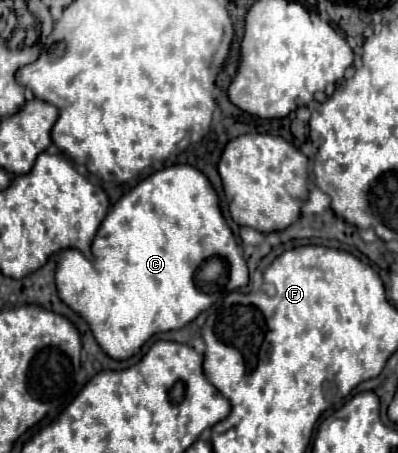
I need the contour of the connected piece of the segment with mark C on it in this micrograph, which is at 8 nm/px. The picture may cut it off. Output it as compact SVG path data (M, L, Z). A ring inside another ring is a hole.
M191 165L165 167L139 181L109 209L99 225L89 253L65 249L59 253L55 269L59 297L89 323L93 337L113 359L129 359L155 333L185 327L201 311L221 301L225 293L245 287L247 281L249 275L243 251L223 219L217 193L213 191L209 179ZM209 257L221 257L229 271L223 273L223 279L215 281L215 287L197 287L195 273Z

